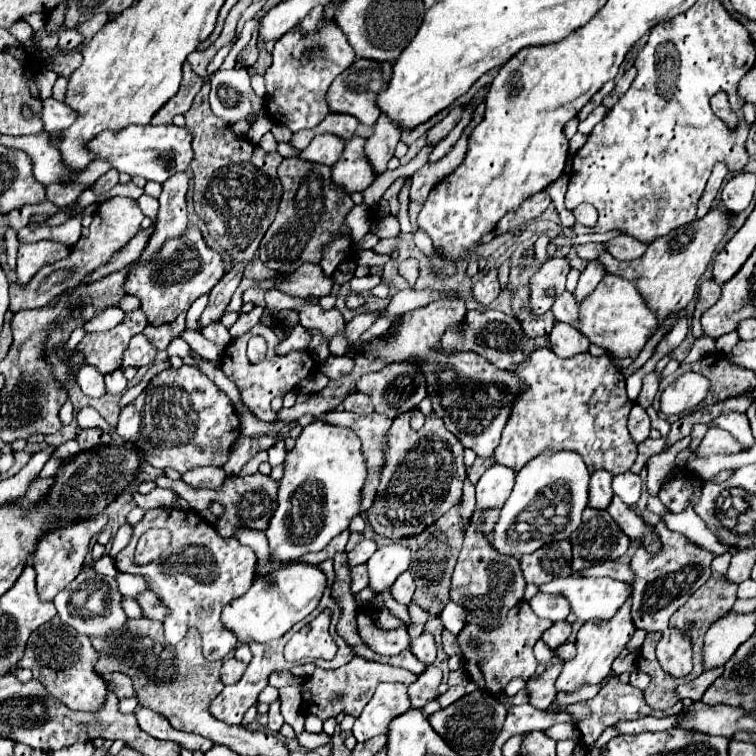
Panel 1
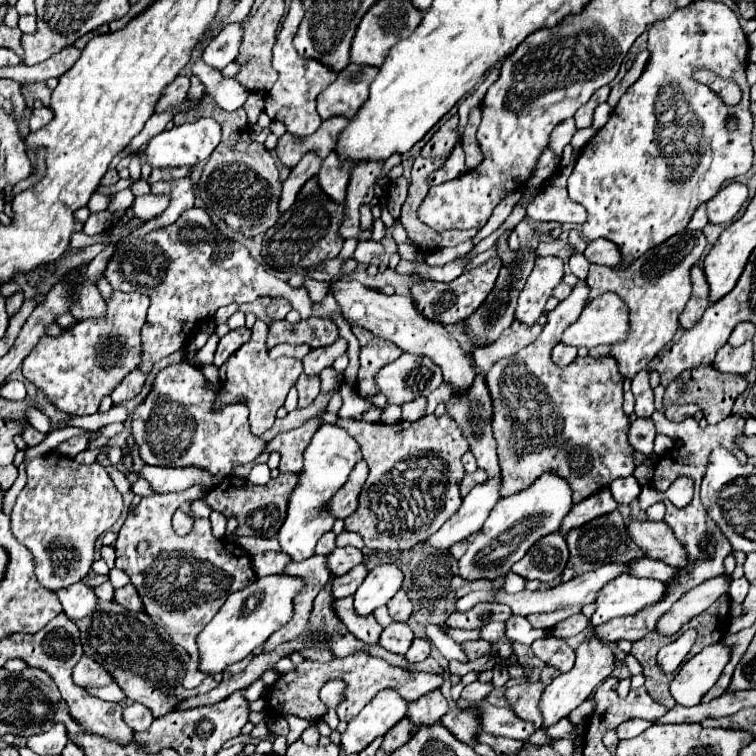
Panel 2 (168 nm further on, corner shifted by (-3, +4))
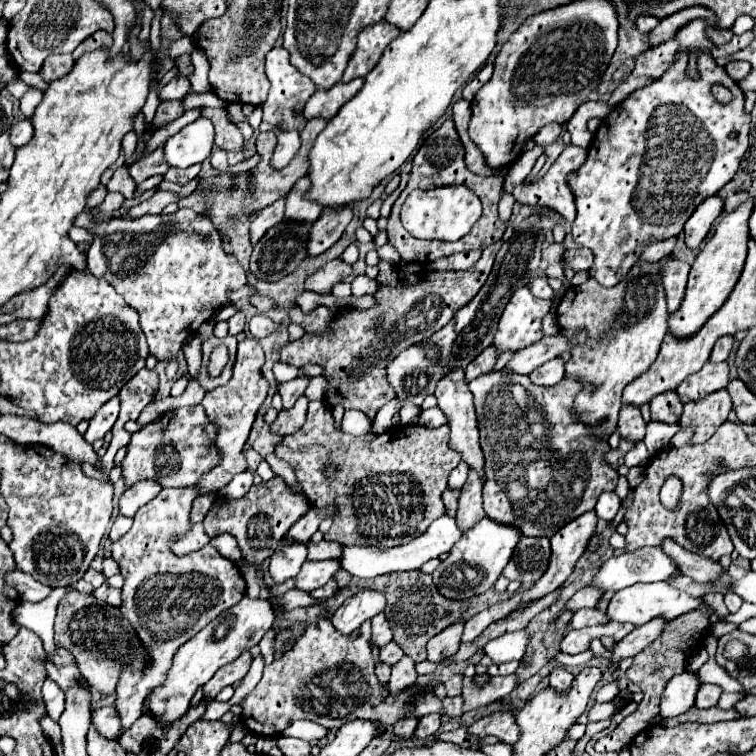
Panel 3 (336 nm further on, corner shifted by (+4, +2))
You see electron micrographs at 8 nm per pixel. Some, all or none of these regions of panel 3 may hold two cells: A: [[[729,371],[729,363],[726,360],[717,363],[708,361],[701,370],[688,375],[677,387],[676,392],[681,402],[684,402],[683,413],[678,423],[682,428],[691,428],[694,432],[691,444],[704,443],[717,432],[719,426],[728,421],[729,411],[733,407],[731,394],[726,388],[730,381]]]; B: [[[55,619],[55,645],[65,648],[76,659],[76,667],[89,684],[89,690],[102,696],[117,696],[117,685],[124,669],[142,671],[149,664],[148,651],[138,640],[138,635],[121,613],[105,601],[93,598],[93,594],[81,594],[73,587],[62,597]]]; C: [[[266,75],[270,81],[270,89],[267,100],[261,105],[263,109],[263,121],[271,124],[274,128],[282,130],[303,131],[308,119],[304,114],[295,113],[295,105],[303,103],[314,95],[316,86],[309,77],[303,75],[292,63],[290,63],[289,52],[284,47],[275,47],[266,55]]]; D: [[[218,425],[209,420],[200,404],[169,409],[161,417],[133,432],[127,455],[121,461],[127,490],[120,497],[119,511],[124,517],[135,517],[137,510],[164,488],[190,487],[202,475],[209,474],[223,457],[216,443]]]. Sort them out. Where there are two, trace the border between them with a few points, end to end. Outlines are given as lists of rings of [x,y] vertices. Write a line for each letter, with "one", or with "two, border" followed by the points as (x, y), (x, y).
A: two, border (725, 388), (721, 387), (717, 390), (712, 390), (700, 398), (688, 399), (684, 402)
B: one
C: one
D: two, border (164, 487), (151, 478), (141, 478), (127, 488)

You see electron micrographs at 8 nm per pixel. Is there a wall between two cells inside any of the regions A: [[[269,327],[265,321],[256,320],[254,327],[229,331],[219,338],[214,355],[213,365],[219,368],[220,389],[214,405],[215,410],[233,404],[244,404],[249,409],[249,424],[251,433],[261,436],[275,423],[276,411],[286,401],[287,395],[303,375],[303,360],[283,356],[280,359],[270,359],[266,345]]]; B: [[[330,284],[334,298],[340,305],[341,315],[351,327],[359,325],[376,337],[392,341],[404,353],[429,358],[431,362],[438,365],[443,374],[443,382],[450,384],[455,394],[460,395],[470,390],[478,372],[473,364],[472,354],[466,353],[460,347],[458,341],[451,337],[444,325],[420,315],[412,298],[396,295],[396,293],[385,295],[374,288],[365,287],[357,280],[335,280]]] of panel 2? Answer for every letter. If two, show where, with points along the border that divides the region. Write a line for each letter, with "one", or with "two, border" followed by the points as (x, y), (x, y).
A: two, border (251, 330), (248, 340), (218, 367)
B: one

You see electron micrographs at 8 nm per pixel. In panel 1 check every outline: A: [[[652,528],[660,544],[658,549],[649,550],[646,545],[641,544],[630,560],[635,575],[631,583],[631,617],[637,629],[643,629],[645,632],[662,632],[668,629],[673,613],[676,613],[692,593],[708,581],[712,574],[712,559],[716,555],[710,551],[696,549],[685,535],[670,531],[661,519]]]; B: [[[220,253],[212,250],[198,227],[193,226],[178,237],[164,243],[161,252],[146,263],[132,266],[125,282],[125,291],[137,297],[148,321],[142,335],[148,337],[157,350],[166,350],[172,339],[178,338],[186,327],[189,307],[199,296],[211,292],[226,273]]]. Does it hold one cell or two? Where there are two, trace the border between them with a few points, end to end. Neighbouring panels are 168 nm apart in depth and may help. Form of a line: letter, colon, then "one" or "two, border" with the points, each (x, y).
A: one
B: two, border (186, 310), (182, 311), (168, 323), (148, 324)

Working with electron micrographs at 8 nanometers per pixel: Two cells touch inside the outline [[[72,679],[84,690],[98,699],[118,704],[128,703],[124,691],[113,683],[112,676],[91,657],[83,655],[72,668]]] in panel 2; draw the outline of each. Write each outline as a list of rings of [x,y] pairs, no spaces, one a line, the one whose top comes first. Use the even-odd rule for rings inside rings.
[[[83,655],[72,668],[72,679],[80,687],[103,687],[113,683],[106,669],[87,655]]]
[[[116,683],[103,687],[86,686],[83,688],[86,692],[101,700],[118,703],[121,705],[128,703],[127,697],[124,695],[124,691],[122,691]]]

